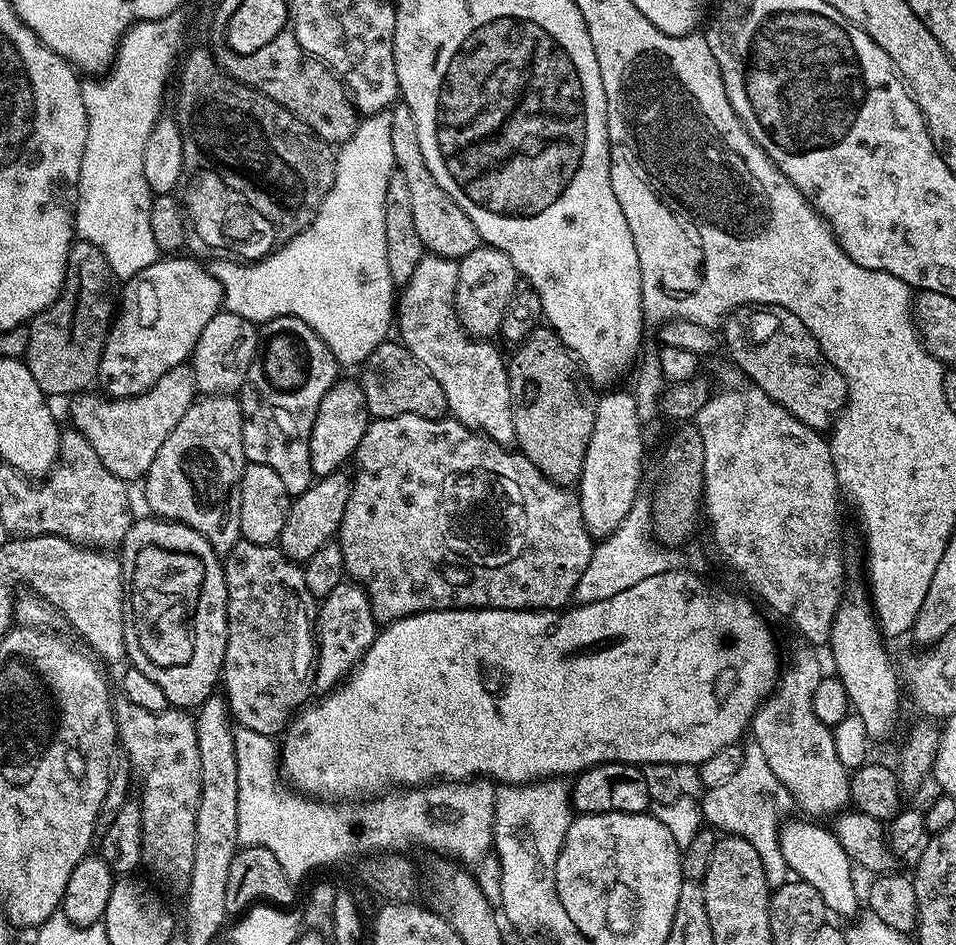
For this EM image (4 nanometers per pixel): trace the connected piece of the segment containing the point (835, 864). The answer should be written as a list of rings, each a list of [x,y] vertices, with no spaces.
[[[792,818],[781,827],[780,845],[782,854],[786,857],[789,873],[795,874],[799,879],[805,880],[818,894],[822,894],[822,902],[833,913],[840,916],[857,915],[856,888],[852,885],[852,872],[854,865],[846,850],[840,848],[835,835],[824,828],[819,828],[819,823],[808,818]]]

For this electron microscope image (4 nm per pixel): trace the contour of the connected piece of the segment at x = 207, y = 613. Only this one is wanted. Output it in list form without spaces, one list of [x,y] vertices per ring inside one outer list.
[[[133,519],[118,556],[126,589],[127,659],[162,689],[173,709],[196,710],[217,691],[224,671],[228,641],[224,566],[198,530],[176,520],[147,519]]]

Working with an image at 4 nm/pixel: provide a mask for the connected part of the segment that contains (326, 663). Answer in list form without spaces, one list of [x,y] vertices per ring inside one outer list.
[[[345,582],[334,586],[330,594],[319,601],[314,616],[314,688],[317,693],[327,694],[337,684],[344,683],[352,669],[370,650],[376,640],[378,625],[370,598],[355,582]]]

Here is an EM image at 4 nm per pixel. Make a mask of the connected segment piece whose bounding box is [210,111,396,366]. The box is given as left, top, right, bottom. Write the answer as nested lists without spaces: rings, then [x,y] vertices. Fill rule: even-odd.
[[[391,111],[379,112],[373,116],[361,119],[356,125],[354,134],[344,144],[339,145],[336,152],[336,173],[334,174],[334,182],[332,189],[324,195],[322,206],[318,210],[318,214],[312,219],[312,224],[306,229],[299,232],[293,240],[286,242],[280,248],[268,253],[263,260],[259,262],[237,262],[232,258],[224,258],[228,260],[216,260],[210,264],[210,271],[215,280],[220,283],[224,291],[223,307],[227,311],[238,314],[242,318],[252,321],[257,326],[262,326],[267,320],[274,318],[282,318],[283,316],[293,316],[302,322],[306,322],[306,326],[310,326],[318,334],[318,338],[322,338],[322,342],[326,342],[326,346],[334,354],[337,365],[356,364],[363,365],[366,358],[370,358],[370,354],[380,344],[385,343],[389,339],[388,331],[391,333],[394,328],[394,285],[390,278],[390,266],[386,266],[386,186],[390,182],[393,172],[396,171],[396,163],[394,162],[394,150],[390,143],[390,118]]]

